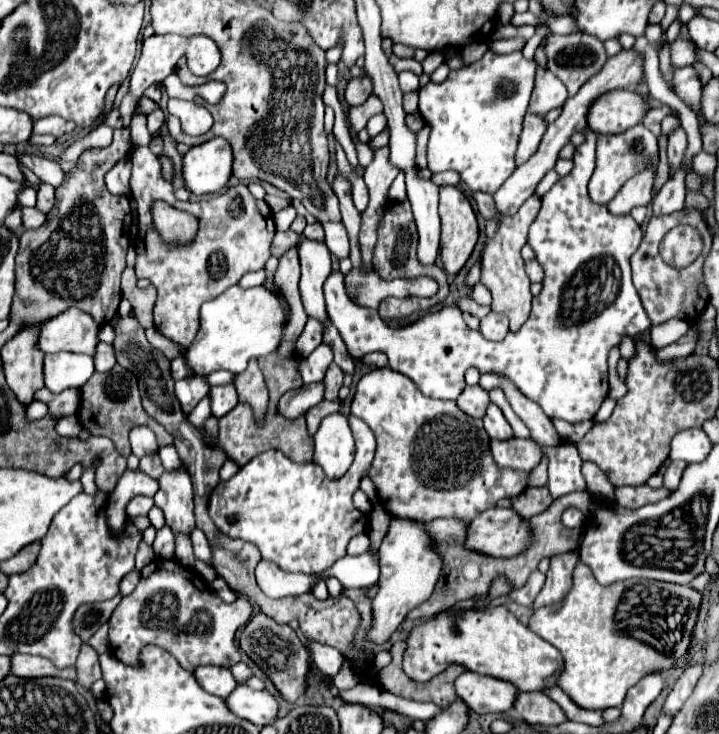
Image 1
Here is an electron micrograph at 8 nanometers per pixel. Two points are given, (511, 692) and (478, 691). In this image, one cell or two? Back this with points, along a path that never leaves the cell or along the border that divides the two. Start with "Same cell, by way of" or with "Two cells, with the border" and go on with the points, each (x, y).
Same cell, by way of (510, 691)

